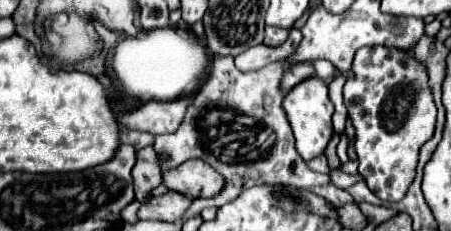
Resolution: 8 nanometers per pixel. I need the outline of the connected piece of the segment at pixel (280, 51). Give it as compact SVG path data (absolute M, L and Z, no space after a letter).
M297 28L289 30L289 38L285 44L277 46L277 48L269 48L265 44L257 44L249 50L245 50L245 54L239 54L235 58L235 66L241 72L251 72L251 70L261 70L263 66L277 62L277 60L285 60L289 58L289 54L293 54L293 50L297 50L297 46L301 44L301 32Z

